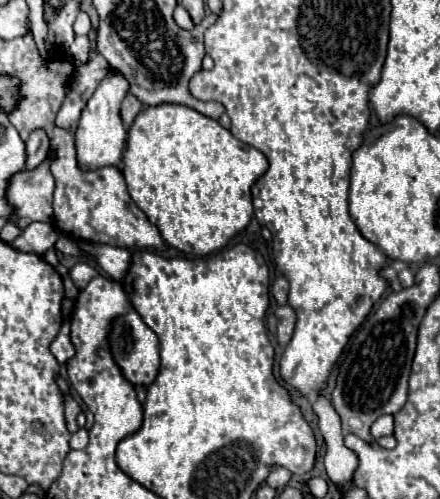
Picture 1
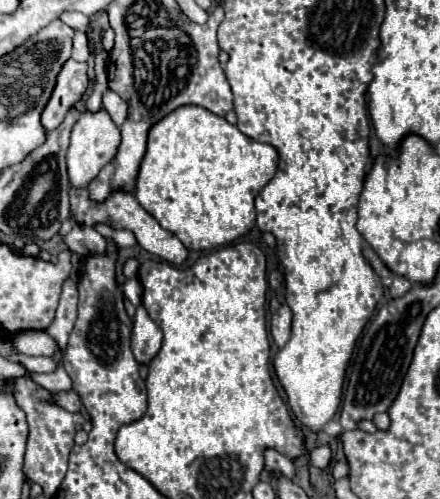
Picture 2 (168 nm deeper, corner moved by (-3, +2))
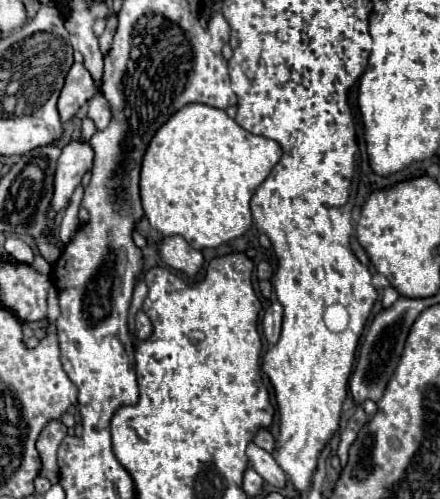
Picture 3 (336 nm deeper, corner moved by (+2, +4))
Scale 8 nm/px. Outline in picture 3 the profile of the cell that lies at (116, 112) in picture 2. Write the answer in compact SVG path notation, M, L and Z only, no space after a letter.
M97 92L97 94L93 96L93 100L89 102L87 116L95 122L95 128L97 128L97 130L105 130L105 128L109 126L111 110L109 110L109 104L107 104L107 100L103 98L101 92Z

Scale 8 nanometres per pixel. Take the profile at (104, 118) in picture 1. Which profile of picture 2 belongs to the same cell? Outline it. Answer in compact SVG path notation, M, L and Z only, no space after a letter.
M100 108L96 112L86 110L72 130L70 148L66 154L70 184L74 188L88 186L98 176L98 172L114 158L114 154L118 152L118 146L120 146L120 128L114 126L110 114L106 114L106 108Z

